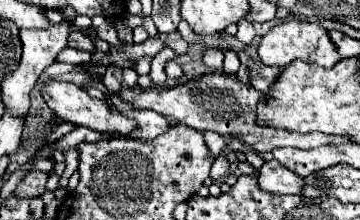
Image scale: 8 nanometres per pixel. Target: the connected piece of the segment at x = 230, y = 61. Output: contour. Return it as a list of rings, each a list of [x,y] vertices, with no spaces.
[[[224,49],[224,67],[222,67],[222,69],[224,69],[226,73],[236,73],[238,67],[240,67],[240,61],[238,61],[236,51]]]

